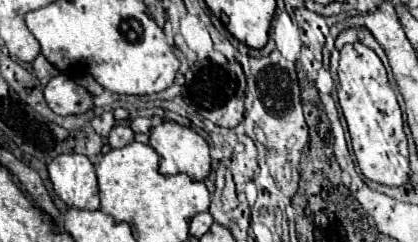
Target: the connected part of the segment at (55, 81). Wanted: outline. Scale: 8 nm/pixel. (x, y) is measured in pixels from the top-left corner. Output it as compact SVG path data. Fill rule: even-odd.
M57 74L49 80L49 84L43 90L47 106L61 116L71 116L71 114L83 114L93 106L91 94L75 84L69 76Z

